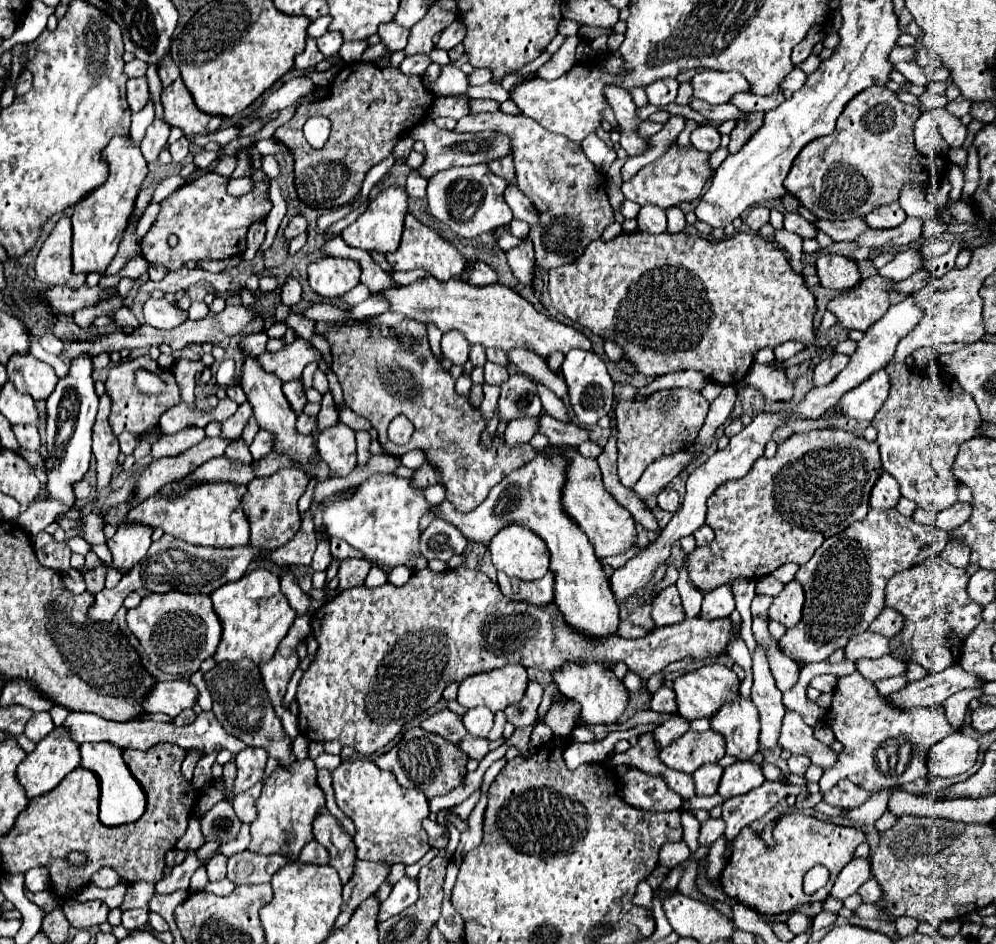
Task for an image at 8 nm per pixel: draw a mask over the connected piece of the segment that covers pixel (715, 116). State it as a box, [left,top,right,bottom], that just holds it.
[691,99,747,121]

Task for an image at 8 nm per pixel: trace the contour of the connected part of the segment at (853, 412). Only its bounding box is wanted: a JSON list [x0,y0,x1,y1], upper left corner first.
[837,369,891,421]

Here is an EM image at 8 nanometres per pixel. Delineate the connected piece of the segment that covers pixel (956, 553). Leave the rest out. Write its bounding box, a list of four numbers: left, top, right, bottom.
[937,541,969,568]

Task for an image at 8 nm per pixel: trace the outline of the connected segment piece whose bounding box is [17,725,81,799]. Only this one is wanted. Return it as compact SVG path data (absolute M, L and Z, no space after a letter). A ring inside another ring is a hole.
M65 725L55 727L43 741L37 743L37 749L33 753L29 753L25 757L25 761L17 767L17 779L25 787L29 799L45 795L47 791L57 787L67 773L71 773L79 767L79 745L81 743L71 739L71 731Z

